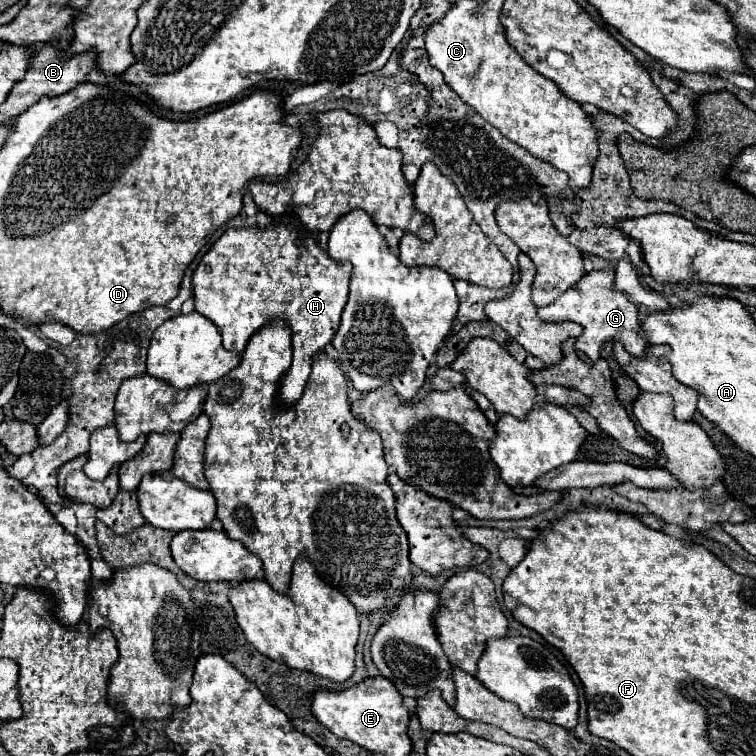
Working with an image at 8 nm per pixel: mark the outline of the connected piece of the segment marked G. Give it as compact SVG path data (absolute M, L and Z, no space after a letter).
M614 269L604 271L590 271L570 287L564 295L560 295L554 303L538 309L538 317L546 323L560 323L560 321L574 321L584 327L584 333L576 339L576 349L590 357L594 363L600 359L600 349L606 341L618 339L624 349L634 357L646 357L648 343L638 335L638 307L622 295L614 285Z

